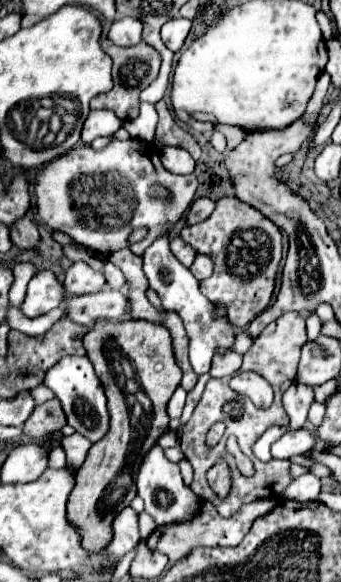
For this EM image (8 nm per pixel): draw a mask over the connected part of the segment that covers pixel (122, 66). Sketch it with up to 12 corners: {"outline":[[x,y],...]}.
{"outline":[[101,38],[113,60],[113,88],[91,108],[121,120],[139,116],[139,92],[159,74],[149,44],[129,48]]}

